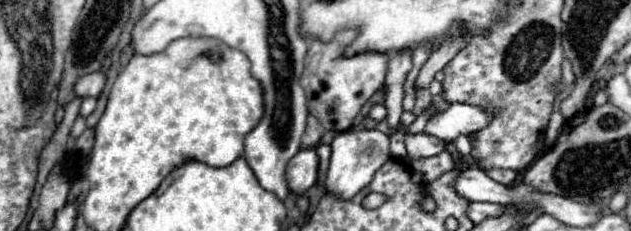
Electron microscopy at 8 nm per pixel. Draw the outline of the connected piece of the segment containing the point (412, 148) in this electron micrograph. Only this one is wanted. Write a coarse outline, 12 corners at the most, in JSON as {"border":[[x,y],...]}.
{"border":[[405,134],[405,162],[435,156],[445,144],[429,134]]}

